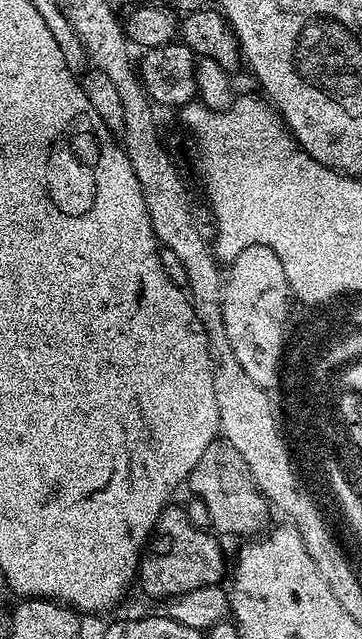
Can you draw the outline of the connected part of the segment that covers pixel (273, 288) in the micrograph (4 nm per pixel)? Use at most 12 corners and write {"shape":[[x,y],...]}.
{"shape":[[268,246],[228,266],[223,321],[238,362],[275,389],[290,316]]}

